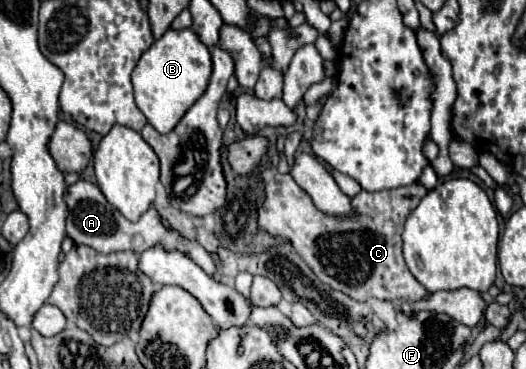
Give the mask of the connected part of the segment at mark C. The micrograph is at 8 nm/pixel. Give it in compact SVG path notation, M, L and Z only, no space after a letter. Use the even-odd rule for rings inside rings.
M245 136L229 144L227 160L237 176L251 178L257 176L265 188L265 204L259 212L259 228L275 238L285 238L291 242L295 252L305 260L313 274L333 290L339 290L353 300L365 302L369 298L383 300L403 300L415 302L425 298L429 292L417 284L403 260L403 226L405 218L417 208L427 190L421 184L411 184L393 190L365 192L361 190L353 200L357 208L357 220L341 220L317 212L309 196L297 186L291 174L279 174L277 168L265 160L269 152L269 140L265 136Z

